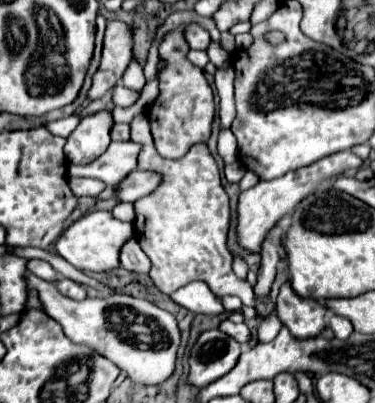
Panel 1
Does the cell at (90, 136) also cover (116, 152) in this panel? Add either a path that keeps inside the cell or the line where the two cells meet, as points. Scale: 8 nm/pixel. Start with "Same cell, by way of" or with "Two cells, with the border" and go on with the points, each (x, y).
Two cells, with the border (69, 165), (88, 165), (103, 155), (112, 141)

